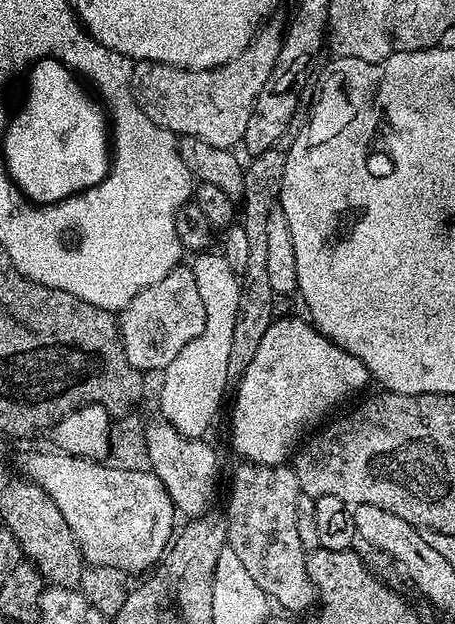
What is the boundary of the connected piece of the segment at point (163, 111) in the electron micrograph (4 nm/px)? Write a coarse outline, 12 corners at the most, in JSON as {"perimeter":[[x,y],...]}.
{"perimeter":[[283,25],[231,63],[136,62],[133,94],[178,138],[230,150],[273,76]]}

